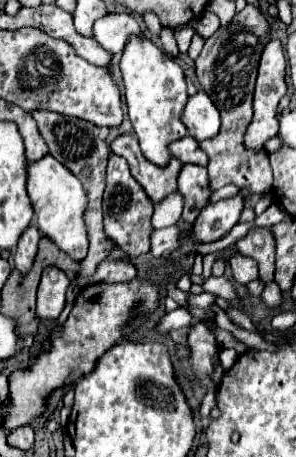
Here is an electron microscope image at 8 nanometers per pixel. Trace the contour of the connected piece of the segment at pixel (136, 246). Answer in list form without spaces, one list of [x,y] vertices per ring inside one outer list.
[[[110,154],[108,160],[108,178],[106,178],[106,190],[102,200],[102,212],[104,212],[106,236],[112,238],[132,260],[150,252],[150,232],[154,230],[154,226],[150,224],[154,212],[152,200],[146,196],[142,186],[132,178],[126,160],[116,154]]]

